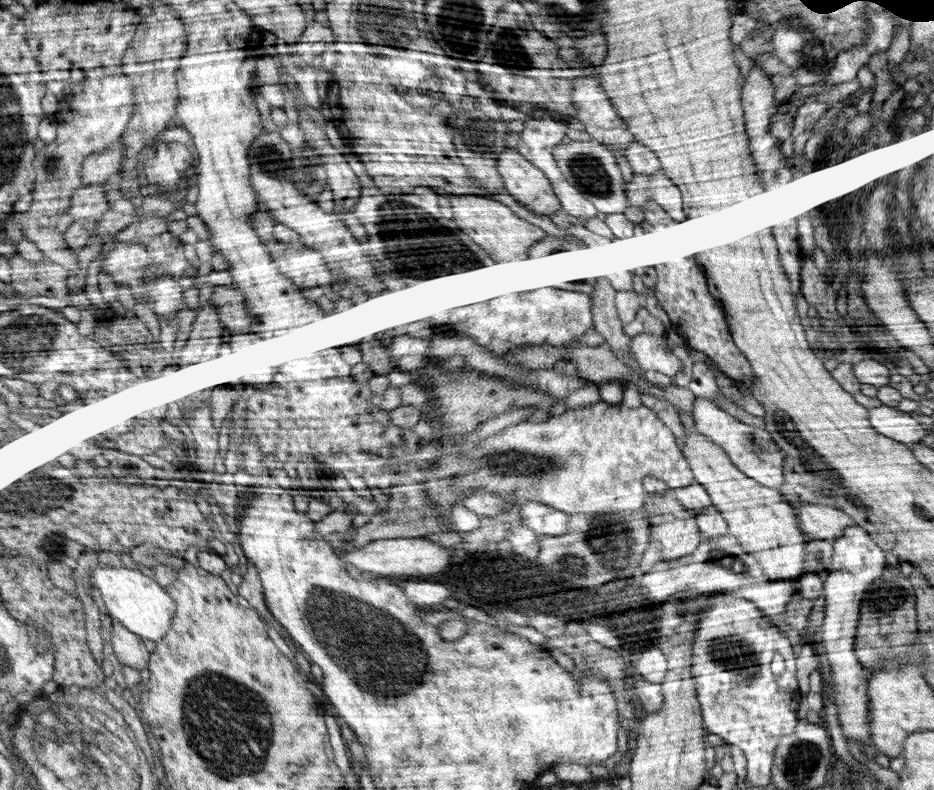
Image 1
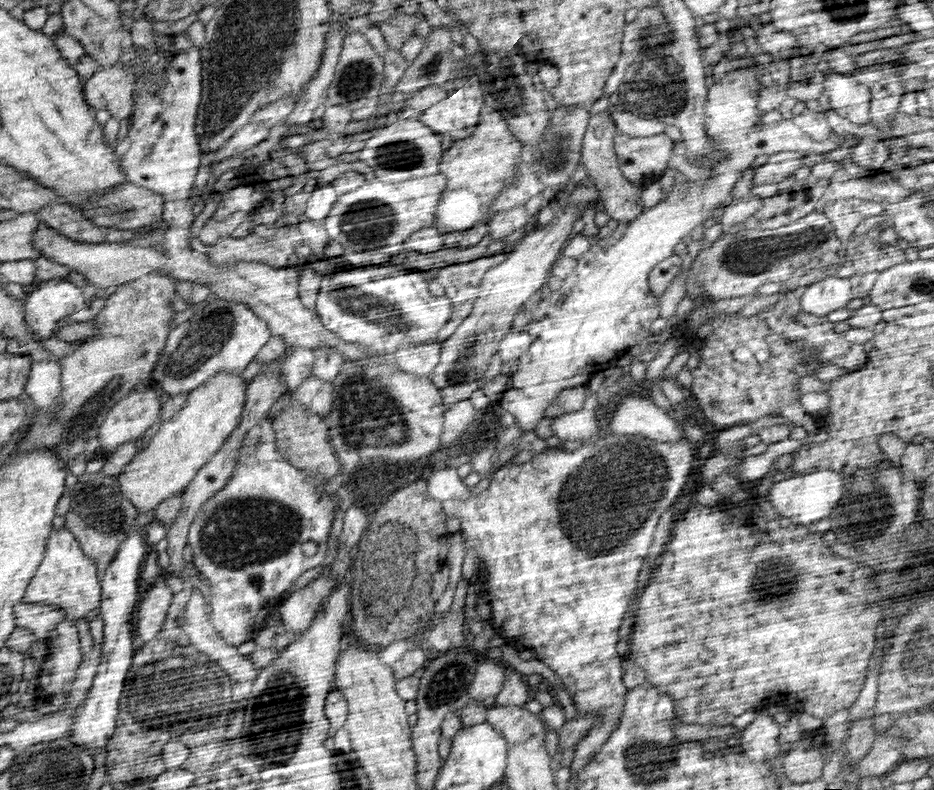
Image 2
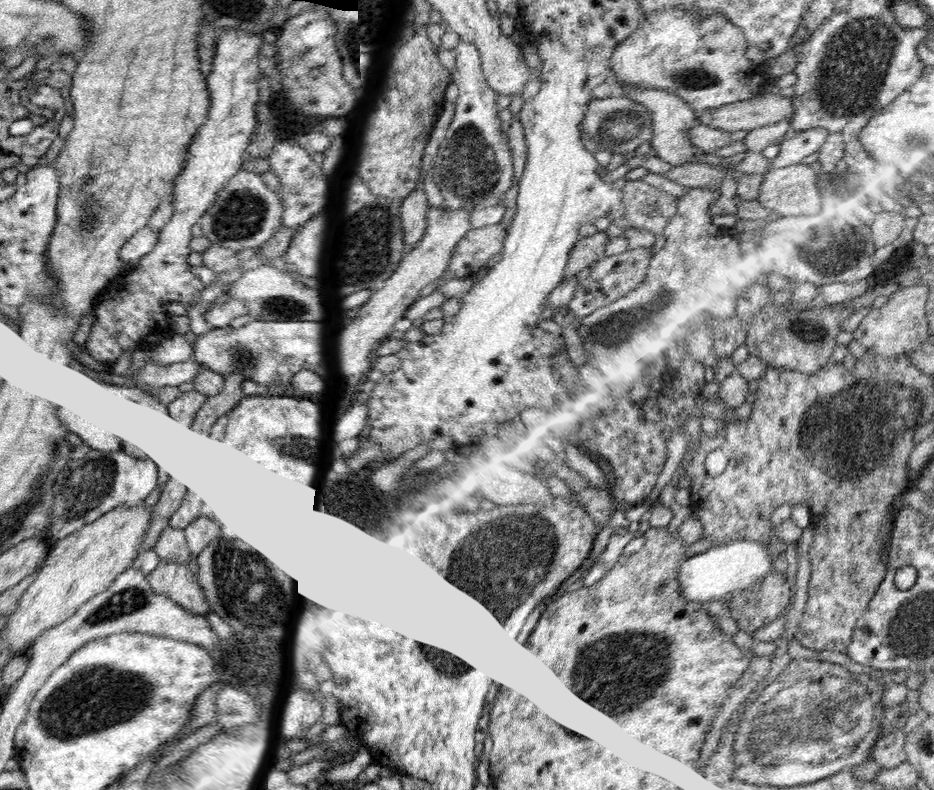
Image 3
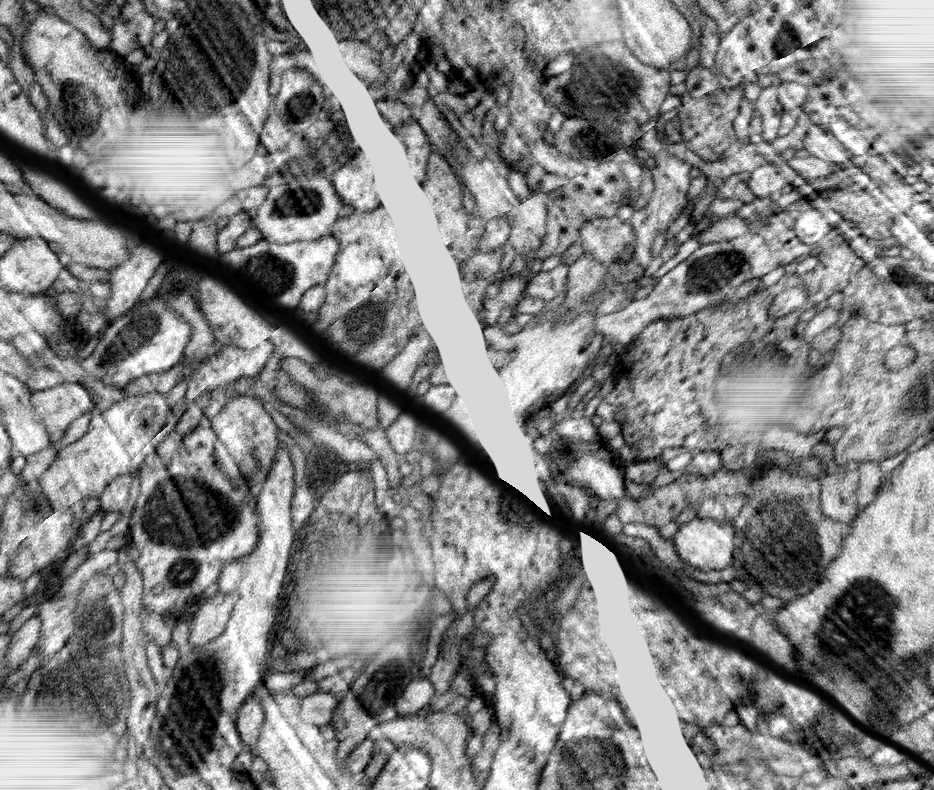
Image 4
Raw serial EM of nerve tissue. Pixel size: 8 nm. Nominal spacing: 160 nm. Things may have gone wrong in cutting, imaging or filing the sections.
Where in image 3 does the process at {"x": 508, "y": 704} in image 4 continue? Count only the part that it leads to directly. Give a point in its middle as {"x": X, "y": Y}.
{"x": 422, "y": 675}

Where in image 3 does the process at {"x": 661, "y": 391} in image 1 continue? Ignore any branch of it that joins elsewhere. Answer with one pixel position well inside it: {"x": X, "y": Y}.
{"x": 182, "y": 412}

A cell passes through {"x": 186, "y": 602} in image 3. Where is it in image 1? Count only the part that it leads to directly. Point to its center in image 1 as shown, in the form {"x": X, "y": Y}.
{"x": 673, "y": 533}

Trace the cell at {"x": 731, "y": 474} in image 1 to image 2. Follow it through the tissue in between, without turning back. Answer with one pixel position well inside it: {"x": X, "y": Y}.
{"x": 173, "y": 457}

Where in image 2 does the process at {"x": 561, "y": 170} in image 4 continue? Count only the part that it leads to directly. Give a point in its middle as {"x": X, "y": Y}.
{"x": 631, "y": 125}

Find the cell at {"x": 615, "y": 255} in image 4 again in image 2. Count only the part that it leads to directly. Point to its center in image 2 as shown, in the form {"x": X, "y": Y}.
{"x": 621, "y": 200}

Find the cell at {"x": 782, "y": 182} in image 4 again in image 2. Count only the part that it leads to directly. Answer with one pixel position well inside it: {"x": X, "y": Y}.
{"x": 780, "y": 167}

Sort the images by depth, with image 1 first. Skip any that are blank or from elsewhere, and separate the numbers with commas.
1, 3, 2, 4

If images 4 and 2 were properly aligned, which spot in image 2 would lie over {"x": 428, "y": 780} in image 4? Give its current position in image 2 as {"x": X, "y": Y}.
{"x": 500, "y": 766}

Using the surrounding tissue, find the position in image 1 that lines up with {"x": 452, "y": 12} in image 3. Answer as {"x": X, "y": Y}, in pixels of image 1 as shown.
{"x": 311, "y": 20}

